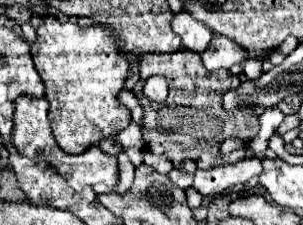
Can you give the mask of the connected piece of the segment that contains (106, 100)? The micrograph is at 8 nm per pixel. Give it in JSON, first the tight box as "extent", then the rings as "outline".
{"extent":[31,17,129,155],"outline":[[[45,17],[37,27],[37,41],[31,45],[31,57],[45,83],[45,99],[49,101],[49,123],[53,137],[65,153],[79,155],[91,145],[97,145],[101,139],[117,135],[129,123],[129,111],[117,103],[117,95],[125,87],[129,63],[119,55],[117,45],[111,41],[111,31],[105,25],[81,27],[75,19],[59,21],[55,17]]]}

